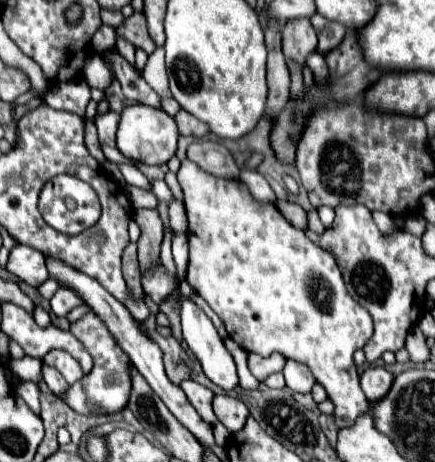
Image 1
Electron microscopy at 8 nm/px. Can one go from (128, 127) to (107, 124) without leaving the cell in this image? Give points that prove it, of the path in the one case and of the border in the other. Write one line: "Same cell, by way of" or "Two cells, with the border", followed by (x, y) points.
Two cells, with the border (120, 113), (120, 122), (116, 133), (117, 148), (119, 148), (119, 150), (125, 156), (128, 156), (128, 159), (135, 159), (138, 160), (140, 163)

